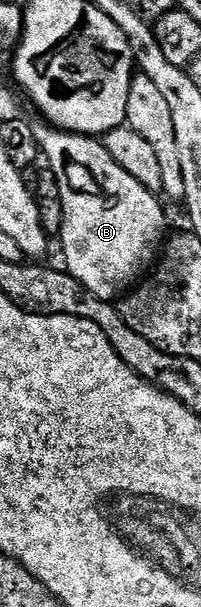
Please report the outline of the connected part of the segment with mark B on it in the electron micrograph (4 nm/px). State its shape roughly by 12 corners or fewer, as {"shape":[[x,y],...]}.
{"shape":[[33,124],[67,273],[119,298],[165,240],[161,198],[97,138]]}

